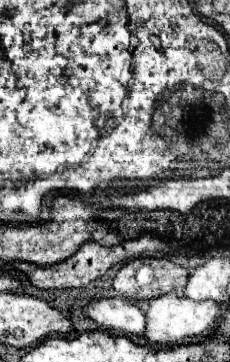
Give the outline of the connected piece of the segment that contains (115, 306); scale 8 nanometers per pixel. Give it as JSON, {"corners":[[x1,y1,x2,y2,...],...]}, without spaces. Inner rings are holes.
{"corners":[[102,298,86,304,82,312,104,330,128,332,138,336,144,334,144,312,126,298]]}

